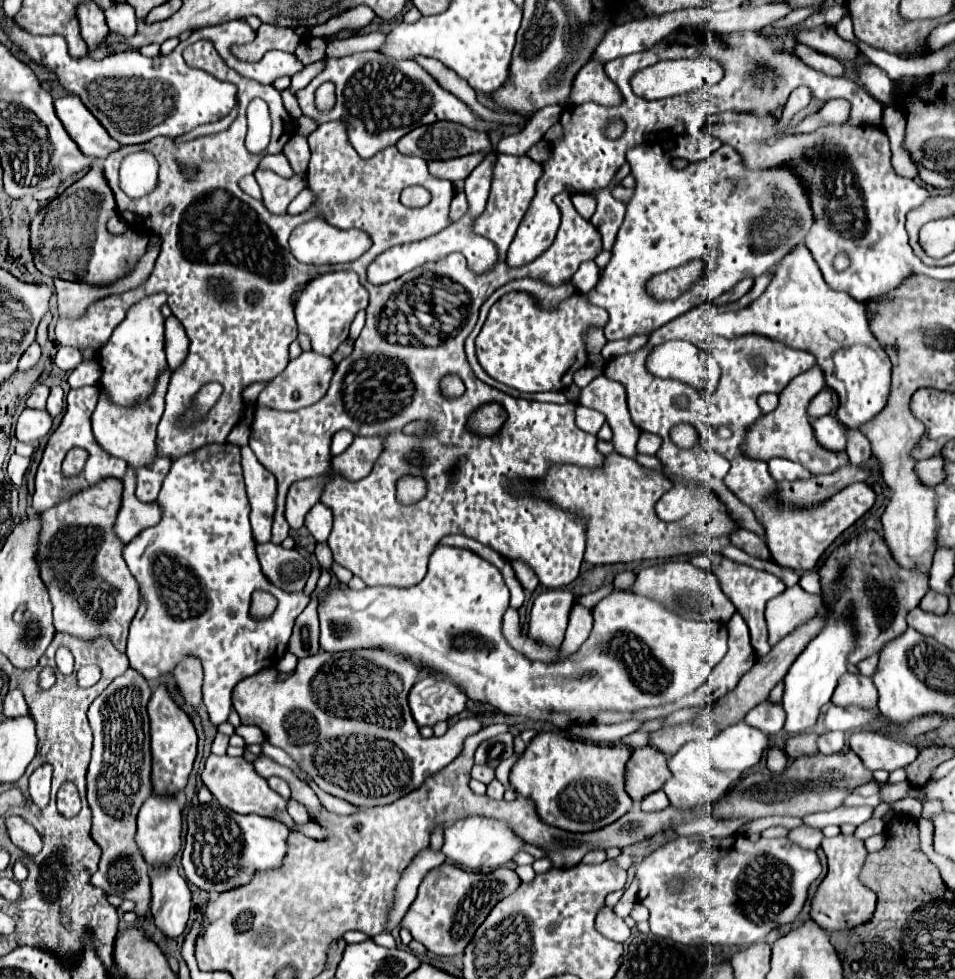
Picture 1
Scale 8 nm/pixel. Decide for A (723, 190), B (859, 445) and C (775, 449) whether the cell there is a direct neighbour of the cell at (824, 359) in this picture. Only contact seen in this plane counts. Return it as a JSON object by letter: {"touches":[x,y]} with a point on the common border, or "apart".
{"A":{"touches":[786,254]},"B":{"touches":[850,427]},"C":{"touches":[822,373]}}

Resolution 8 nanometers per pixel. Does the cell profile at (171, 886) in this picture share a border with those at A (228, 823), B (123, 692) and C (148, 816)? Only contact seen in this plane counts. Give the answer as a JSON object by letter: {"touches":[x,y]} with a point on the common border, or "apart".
{"A":{"touches":[182,874]},"B":{"touches":[150,892]},"C":{"touches":[163,866]}}

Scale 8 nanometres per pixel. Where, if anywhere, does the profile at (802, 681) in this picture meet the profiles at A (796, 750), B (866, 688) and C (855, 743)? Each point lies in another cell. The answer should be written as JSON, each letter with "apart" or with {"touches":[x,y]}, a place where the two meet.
{"A":{"touches":[802,731]},"B":{"touches":[837,685]},"C":"apart"}

